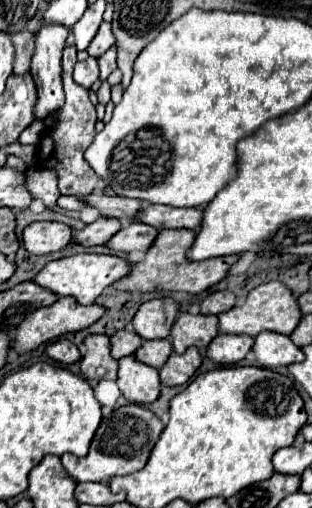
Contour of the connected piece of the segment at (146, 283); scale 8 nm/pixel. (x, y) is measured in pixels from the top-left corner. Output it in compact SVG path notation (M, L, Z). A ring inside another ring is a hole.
M162 229L154 241L154 245L148 249L146 257L132 267L128 277L116 283L120 291L186 291L186 293L202 293L216 283L220 283L232 265L240 259L236 257L212 257L208 261L188 261L186 253L192 247L196 239L196 231L190 229Z

